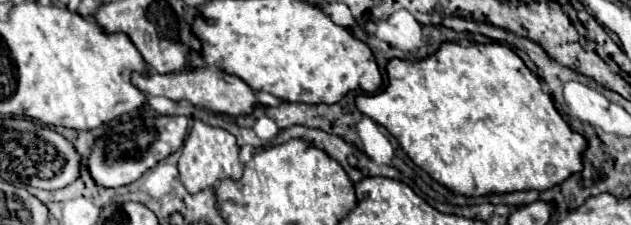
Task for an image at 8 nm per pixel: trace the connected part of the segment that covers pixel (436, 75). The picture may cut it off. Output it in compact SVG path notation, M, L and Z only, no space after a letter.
M442 42L436 52L410 62L392 58L386 66L388 84L374 94L358 94L356 106L362 114L382 124L416 166L456 194L484 196L492 192L546 190L582 170L586 138L570 130L558 114L552 98L542 90L540 80L500 42L462 46Z

